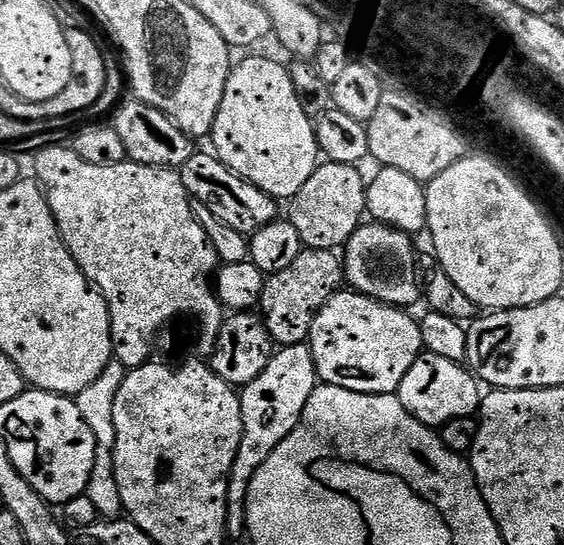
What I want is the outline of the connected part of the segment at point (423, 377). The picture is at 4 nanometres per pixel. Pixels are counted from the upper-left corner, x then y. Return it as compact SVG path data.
M421 353L414 365L410 365L410 373L406 373L398 397L404 408L419 423L439 429L455 419L467 415L475 416L482 402L482 387L477 376L464 363L446 361L446 357Z

